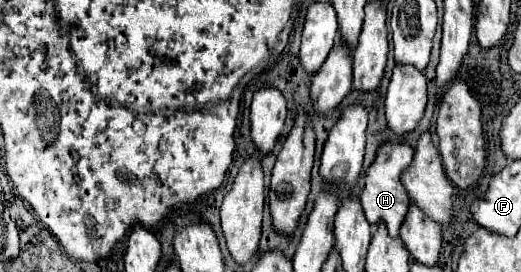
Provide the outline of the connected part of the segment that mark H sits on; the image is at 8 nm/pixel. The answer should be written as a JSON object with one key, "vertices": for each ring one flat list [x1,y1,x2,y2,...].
{"vertices":[[388,140,386,144,382,144,378,148,374,162,366,170,364,192,360,194,366,218,368,218,370,224,384,222,390,236,398,236,400,224,402,224,402,220,404,220,404,216,408,212,408,206,410,206,408,192,400,182,400,174,410,166,412,156,414,156,414,148,410,148,408,142,404,142,404,140]]}

